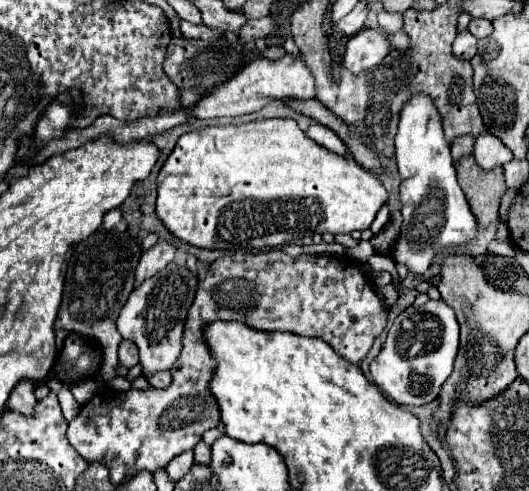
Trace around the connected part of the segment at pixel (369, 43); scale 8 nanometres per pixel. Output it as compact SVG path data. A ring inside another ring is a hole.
M364 29L352 35L346 43L344 67L354 75L376 67L392 49L386 37L388 35L382 29Z

